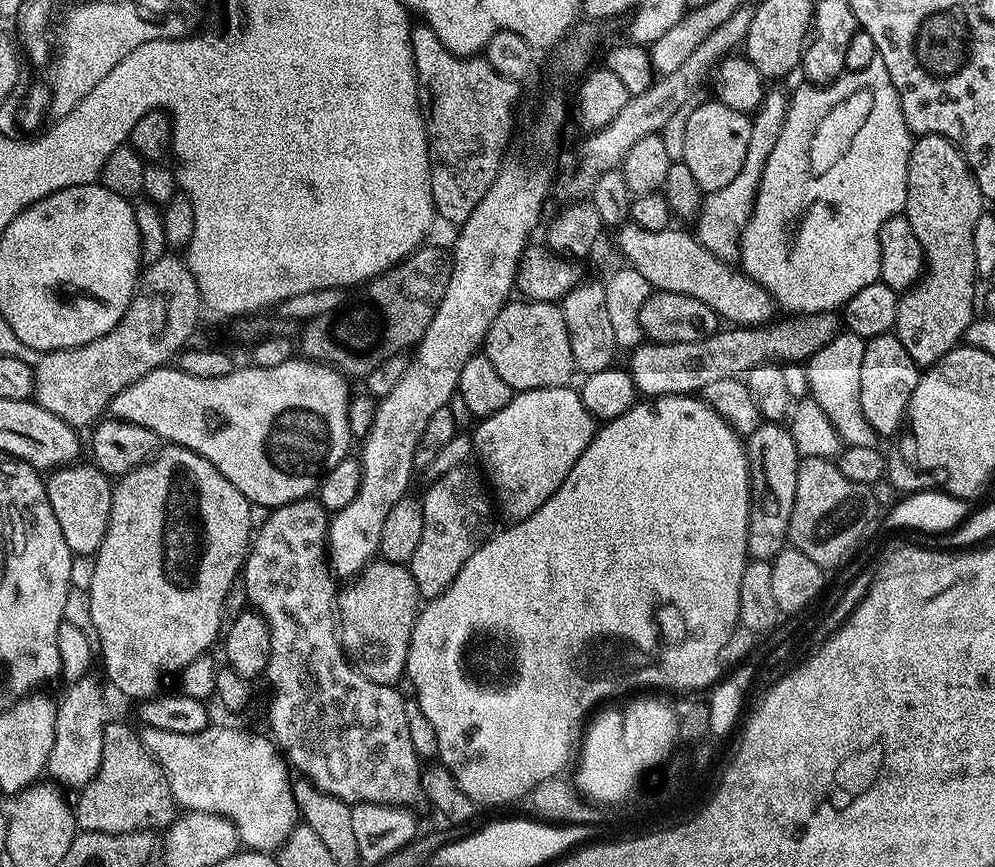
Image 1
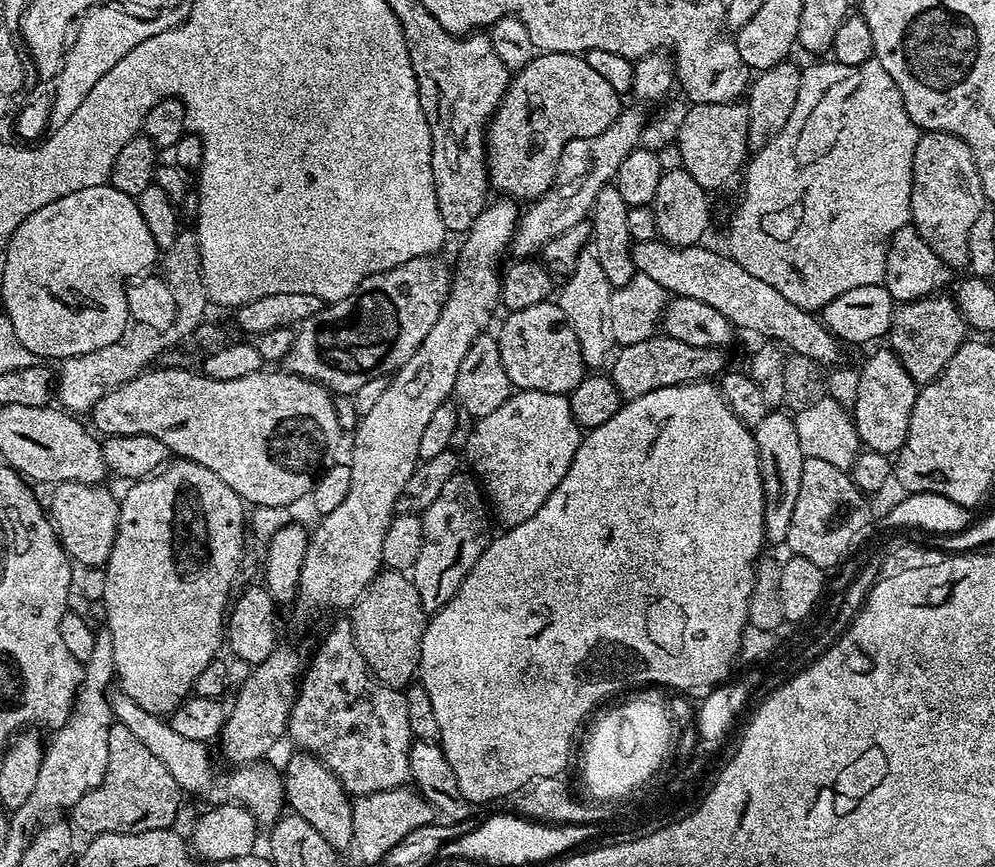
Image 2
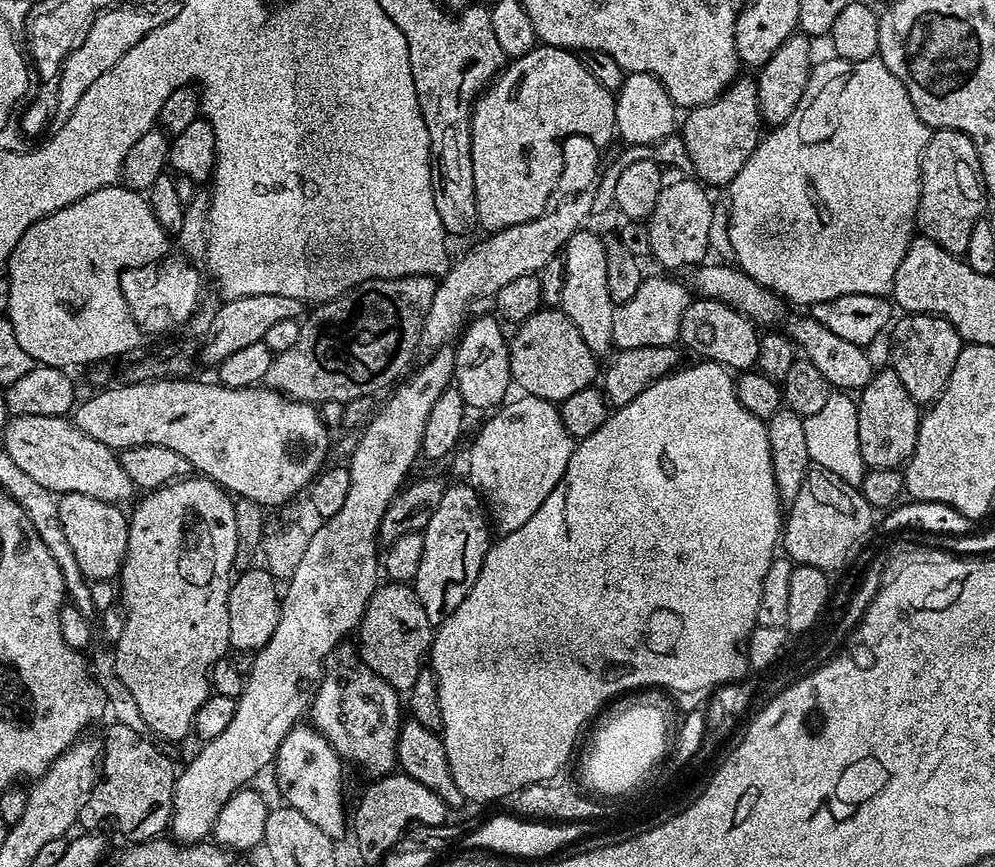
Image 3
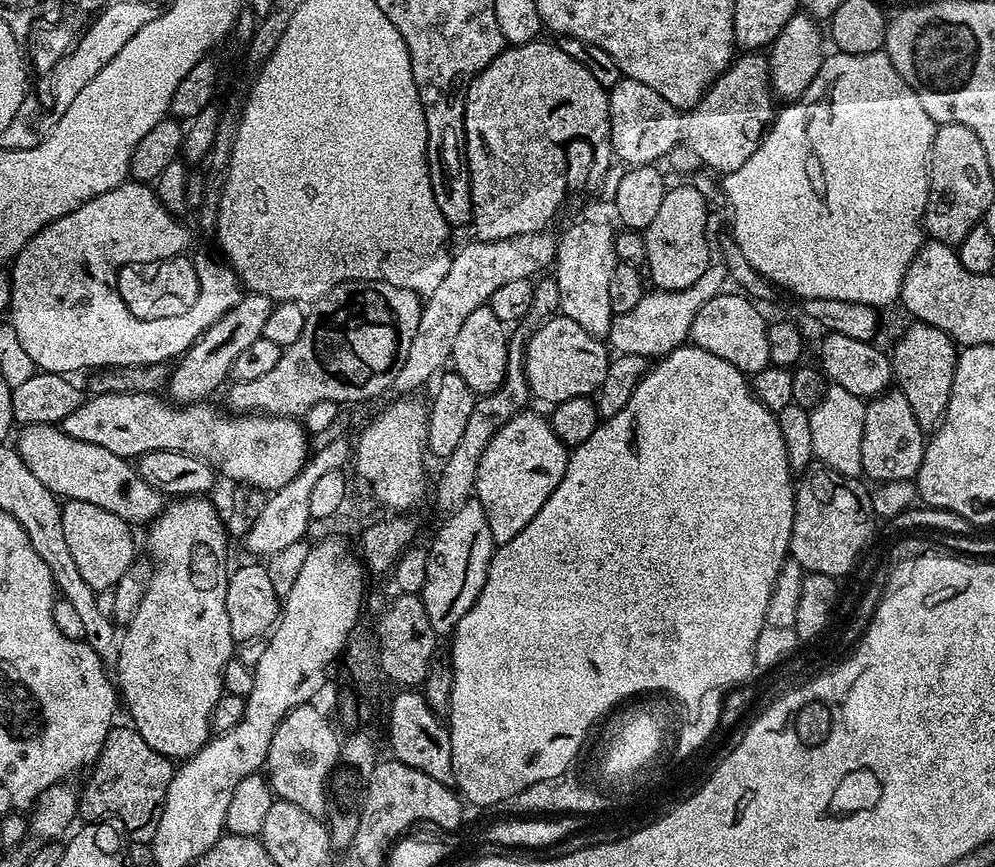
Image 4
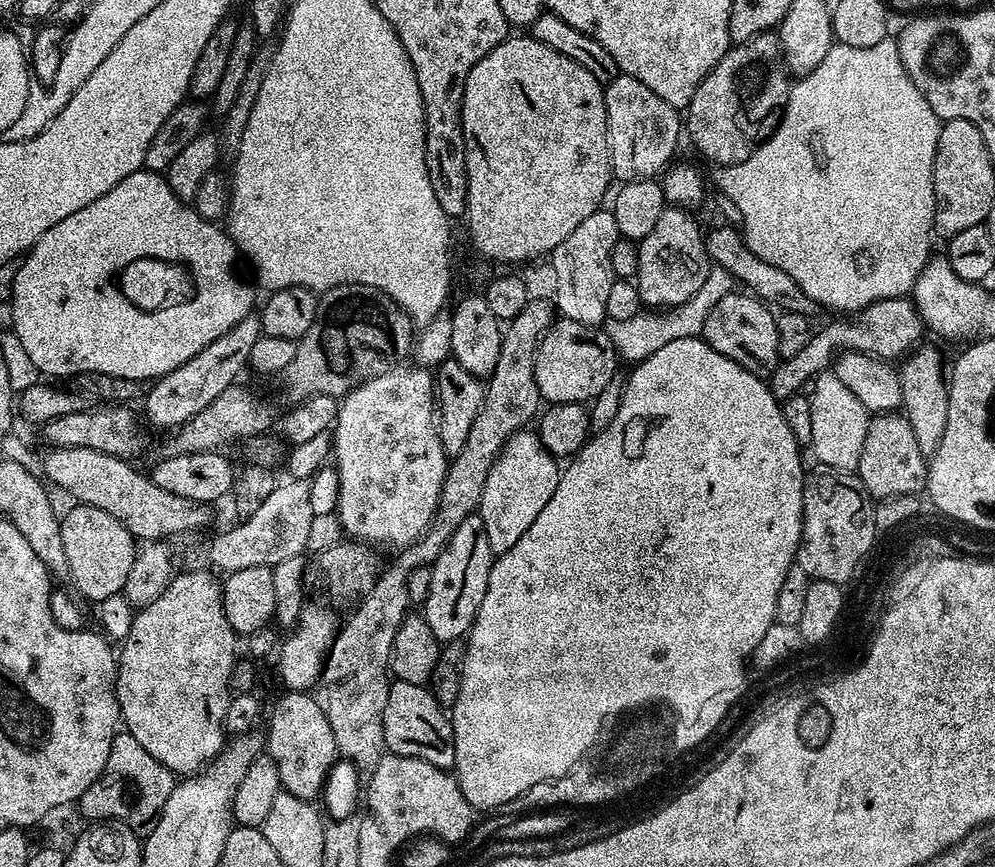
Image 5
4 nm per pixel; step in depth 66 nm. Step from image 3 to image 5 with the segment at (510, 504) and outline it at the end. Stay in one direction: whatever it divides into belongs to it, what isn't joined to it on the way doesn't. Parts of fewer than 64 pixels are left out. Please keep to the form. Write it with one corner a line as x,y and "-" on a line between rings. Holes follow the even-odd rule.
518,431
506,442
494,466
490,466
490,474
486,474
486,486
482,486
478,509
482,526
486,526
486,542
490,542
492,553
505,552
518,543
518,538
530,530
534,518
542,514
546,502
554,498
562,471
561,465
556,464
559,464
557,457
545,450
535,431

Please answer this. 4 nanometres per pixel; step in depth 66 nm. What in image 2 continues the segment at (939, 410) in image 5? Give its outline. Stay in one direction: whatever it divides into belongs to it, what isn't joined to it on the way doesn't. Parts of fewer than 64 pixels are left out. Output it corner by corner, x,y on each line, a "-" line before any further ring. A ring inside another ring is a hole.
937,294
897,303
886,340
902,366
906,366
906,374
910,374
916,385
923,386
938,379
942,370
946,370
950,358
964,345
969,332
955,299
948,294

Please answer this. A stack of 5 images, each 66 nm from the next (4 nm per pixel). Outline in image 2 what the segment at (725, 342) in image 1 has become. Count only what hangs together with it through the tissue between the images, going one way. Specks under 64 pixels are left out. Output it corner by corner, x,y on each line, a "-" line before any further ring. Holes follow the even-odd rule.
657,334
642,339
641,342
623,345
615,353
610,364
612,384
619,390
623,399
633,400
648,394
650,390
713,379
725,369
724,354
721,348
689,346
676,338

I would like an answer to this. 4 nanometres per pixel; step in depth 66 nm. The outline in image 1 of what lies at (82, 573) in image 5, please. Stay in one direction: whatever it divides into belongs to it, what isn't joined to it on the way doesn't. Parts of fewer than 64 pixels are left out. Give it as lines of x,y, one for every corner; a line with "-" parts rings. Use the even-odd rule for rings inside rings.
80,463
66,464
47,477
48,497
50,507
54,510
54,518
58,518
58,526
66,538
66,546
70,546
70,550
77,556
95,557
96,551
102,546
102,538
106,538
114,484
95,464

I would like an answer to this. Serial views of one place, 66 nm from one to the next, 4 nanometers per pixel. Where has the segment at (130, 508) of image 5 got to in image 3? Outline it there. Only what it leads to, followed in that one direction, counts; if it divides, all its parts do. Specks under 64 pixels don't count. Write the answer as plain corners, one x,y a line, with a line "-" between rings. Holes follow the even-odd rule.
42,414
12,416
2,434
2,440
4,440
2,449
14,460
15,465
23,473
30,474
35,482
52,493
90,494
90,498
102,498
102,502
110,502
115,505
124,502
120,500
130,499
129,501
131,501
133,499
134,486
130,482
130,478
126,478
126,470
122,470
119,455
102,442
94,442
94,438
90,438
90,434
77,428
71,419
63,416
43,416

